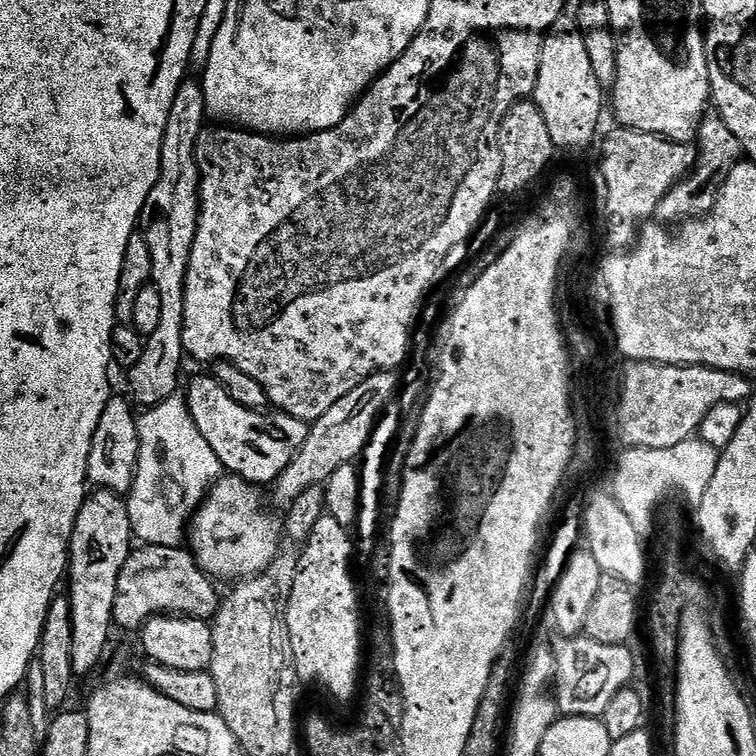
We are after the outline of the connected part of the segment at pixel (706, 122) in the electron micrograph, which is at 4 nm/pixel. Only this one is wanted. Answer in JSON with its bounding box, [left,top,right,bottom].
[655,114,743,226]

